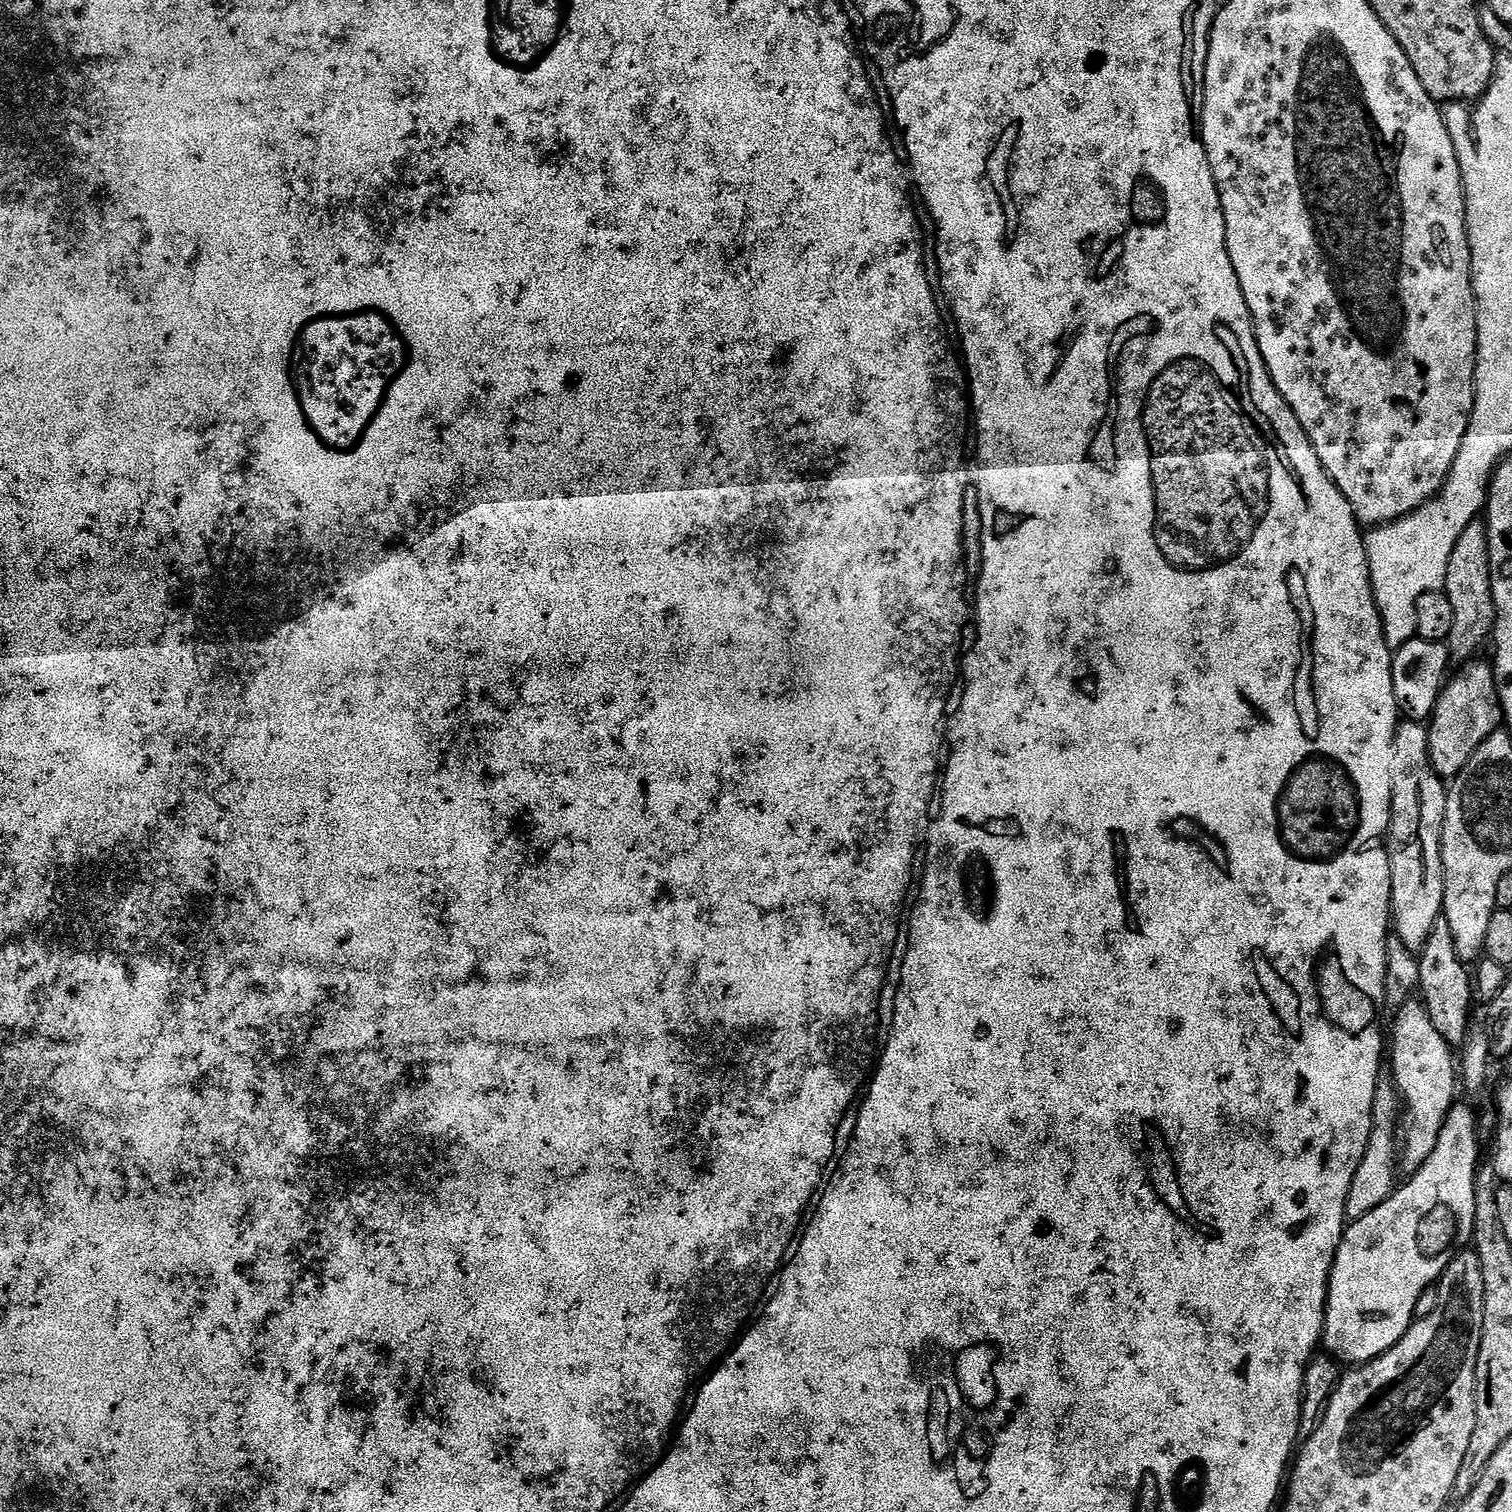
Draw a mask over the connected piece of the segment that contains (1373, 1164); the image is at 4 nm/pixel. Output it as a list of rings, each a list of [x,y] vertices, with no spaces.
[[[1382,1078],[1376,1083],[1376,1097],[1372,1107],[1372,1133],[1368,1139],[1368,1149],[1354,1174],[1354,1182],[1350,1182],[1350,1194],[1346,1194],[1344,1214],[1349,1221],[1370,1214],[1370,1210],[1378,1210],[1378,1206],[1382,1206],[1382,1202],[1386,1202],[1386,1198],[1390,1198],[1398,1187],[1398,1179],[1396,1180],[1396,1172],[1398,1173],[1398,1121],[1401,1115],[1402,1101],[1395,1084],[1392,1083],[1391,1079]]]

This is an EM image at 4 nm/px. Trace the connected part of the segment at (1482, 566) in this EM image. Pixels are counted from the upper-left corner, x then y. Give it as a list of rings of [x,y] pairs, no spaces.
[[[1476,519],[1466,526],[1462,538],[1458,538],[1450,554],[1450,566],[1446,566],[1446,582],[1443,592],[1450,598],[1454,609],[1454,630],[1450,630],[1446,641],[1453,661],[1467,662],[1477,655],[1484,643],[1489,643],[1496,626],[1496,607],[1492,597],[1492,561],[1494,551],[1488,541],[1488,528],[1483,519]]]

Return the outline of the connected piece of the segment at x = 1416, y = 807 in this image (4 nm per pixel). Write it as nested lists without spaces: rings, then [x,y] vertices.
[[[1414,720],[1397,723],[1394,734],[1394,758],[1390,758],[1390,786],[1392,787],[1392,820],[1388,824],[1386,833],[1392,891],[1390,928],[1406,945],[1406,950],[1418,954],[1426,946],[1426,938],[1430,938],[1430,932],[1442,918],[1444,910],[1444,867],[1440,843],[1448,801],[1445,781],[1436,773],[1432,765],[1428,749],[1428,729],[1423,723]]]

